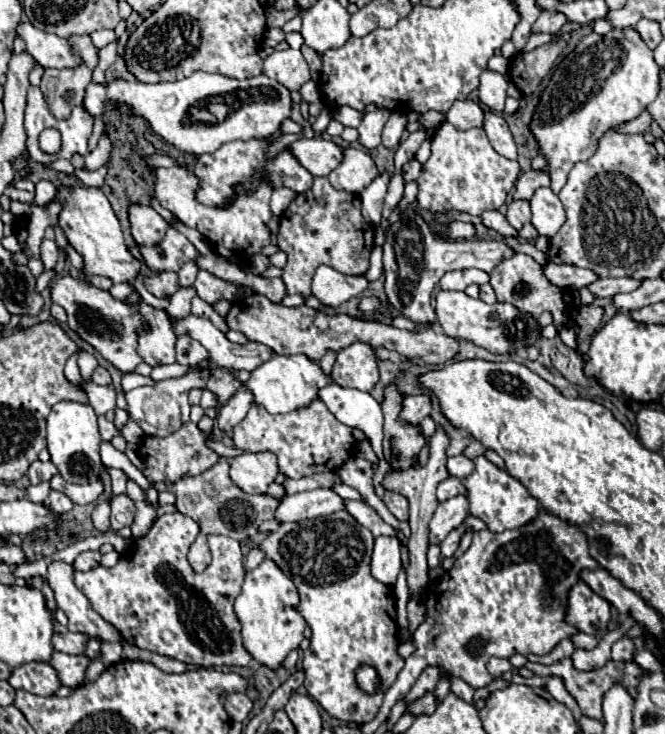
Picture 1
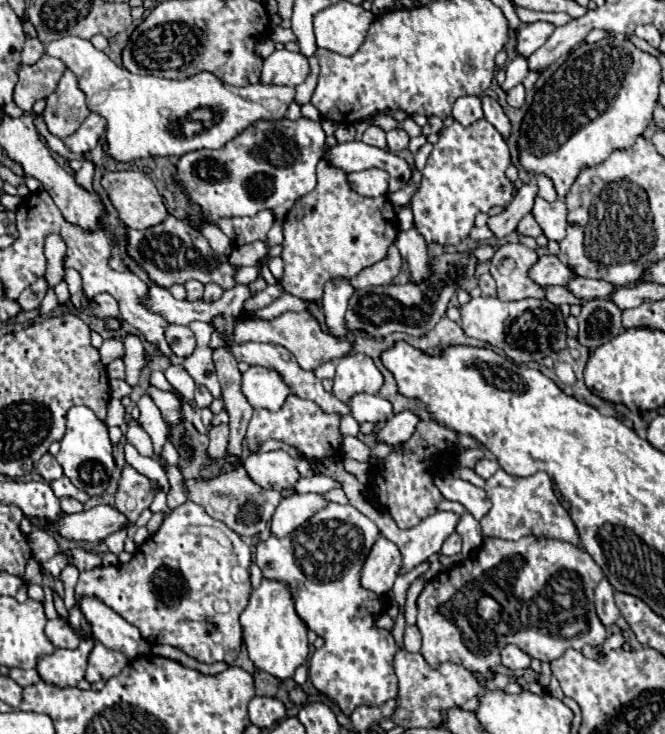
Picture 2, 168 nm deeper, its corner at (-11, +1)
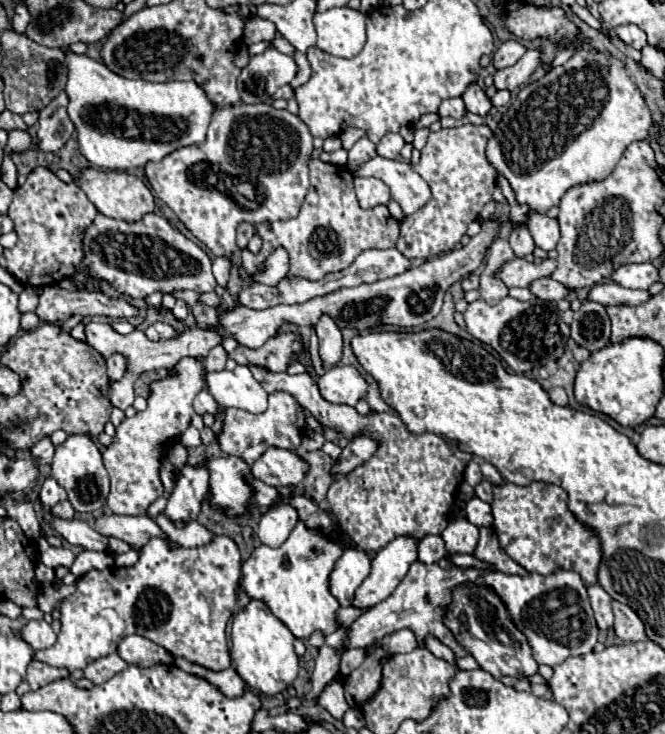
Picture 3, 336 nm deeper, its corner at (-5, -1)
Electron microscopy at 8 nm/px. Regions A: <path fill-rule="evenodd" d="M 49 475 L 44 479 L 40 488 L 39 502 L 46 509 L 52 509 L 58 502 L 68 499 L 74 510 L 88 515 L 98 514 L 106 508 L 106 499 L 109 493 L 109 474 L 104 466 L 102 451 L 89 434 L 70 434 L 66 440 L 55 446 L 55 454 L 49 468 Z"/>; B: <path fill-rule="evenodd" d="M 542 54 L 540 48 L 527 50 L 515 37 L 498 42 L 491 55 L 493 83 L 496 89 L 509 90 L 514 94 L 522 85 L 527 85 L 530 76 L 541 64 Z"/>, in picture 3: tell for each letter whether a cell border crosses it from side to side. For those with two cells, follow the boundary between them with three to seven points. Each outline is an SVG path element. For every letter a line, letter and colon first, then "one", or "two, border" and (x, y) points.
A: two, border (49, 475), (57, 481), (66, 492), (68, 498)
B: two, border (527, 50), (511, 65), (494, 70)

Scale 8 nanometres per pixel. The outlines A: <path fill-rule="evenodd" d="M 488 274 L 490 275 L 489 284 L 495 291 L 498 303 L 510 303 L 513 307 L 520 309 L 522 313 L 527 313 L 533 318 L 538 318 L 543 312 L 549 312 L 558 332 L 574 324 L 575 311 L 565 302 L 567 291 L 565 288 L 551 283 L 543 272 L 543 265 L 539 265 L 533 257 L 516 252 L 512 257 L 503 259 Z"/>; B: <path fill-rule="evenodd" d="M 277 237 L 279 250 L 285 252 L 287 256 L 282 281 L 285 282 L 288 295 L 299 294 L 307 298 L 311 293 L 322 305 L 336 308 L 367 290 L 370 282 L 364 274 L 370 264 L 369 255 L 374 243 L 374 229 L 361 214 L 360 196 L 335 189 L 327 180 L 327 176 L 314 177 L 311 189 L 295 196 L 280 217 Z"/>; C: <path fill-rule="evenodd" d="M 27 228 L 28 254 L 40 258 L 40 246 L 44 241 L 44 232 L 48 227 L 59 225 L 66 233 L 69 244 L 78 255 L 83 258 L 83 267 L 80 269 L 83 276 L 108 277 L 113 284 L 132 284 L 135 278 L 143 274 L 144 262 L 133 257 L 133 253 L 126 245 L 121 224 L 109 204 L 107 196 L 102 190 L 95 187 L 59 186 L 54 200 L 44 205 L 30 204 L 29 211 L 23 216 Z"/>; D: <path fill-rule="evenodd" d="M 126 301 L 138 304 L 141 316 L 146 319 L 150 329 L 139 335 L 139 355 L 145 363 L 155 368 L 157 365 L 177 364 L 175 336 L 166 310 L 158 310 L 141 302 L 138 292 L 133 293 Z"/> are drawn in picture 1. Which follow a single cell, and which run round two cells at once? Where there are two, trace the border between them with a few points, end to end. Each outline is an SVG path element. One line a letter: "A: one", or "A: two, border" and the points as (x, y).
A: one
B: two, border (363, 275), (345, 274), (332, 266), (321, 264), (311, 277), (311, 292)
C: two, border (54, 200), (58, 199), (63, 204), (57, 218), (58, 224)
D: one

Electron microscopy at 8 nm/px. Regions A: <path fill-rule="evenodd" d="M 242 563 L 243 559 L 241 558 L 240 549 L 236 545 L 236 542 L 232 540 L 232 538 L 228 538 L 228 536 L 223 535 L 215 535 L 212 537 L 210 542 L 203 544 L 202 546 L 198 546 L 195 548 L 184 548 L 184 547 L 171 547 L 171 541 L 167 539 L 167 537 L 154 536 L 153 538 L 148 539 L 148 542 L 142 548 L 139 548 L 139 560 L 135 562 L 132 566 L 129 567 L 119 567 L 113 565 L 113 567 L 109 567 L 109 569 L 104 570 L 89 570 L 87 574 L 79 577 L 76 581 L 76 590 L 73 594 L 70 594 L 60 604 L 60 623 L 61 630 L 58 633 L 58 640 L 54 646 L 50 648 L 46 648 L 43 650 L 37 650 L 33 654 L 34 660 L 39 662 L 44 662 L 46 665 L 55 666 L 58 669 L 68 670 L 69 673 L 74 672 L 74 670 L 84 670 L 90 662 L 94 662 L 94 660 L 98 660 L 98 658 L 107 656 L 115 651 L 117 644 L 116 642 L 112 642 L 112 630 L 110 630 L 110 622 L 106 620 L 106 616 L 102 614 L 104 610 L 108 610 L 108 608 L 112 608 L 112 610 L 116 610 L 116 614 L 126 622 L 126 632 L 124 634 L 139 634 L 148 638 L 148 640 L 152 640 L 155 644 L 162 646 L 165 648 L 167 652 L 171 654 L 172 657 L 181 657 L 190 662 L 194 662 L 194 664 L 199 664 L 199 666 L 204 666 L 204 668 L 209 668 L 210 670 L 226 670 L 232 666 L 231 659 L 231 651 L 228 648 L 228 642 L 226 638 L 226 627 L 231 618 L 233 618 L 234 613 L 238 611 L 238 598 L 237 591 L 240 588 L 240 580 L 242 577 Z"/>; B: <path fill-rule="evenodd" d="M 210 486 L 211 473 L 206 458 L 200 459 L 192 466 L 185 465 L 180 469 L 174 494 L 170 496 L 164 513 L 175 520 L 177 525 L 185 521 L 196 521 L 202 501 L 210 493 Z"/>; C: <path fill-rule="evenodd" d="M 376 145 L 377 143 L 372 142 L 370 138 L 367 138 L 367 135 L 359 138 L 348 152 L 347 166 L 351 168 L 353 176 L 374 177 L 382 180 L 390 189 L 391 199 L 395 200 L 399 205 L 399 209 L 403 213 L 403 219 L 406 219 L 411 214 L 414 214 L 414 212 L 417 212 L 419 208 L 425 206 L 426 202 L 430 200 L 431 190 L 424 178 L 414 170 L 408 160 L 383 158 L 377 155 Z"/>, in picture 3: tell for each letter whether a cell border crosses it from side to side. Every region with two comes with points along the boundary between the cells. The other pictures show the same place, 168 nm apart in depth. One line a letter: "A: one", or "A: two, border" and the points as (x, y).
A: one
B: one
C: two, border (377, 155), (367, 158), (351, 168)

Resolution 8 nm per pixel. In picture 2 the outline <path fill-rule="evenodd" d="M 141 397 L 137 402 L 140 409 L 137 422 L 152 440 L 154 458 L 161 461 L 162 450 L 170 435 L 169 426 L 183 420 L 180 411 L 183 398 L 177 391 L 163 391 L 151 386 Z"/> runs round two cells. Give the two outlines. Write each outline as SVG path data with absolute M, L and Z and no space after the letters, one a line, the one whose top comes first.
M150 386L147 389L147 396L150 396L153 403L156 403L168 426L175 425L183 420L183 412L180 411L183 398L177 391L163 391Z
M147 393L141 397L137 402L137 407L140 409L137 422L152 440L154 458L161 461L162 450L170 435L169 426L165 423L160 409L156 403L153 403L152 398L147 396Z

